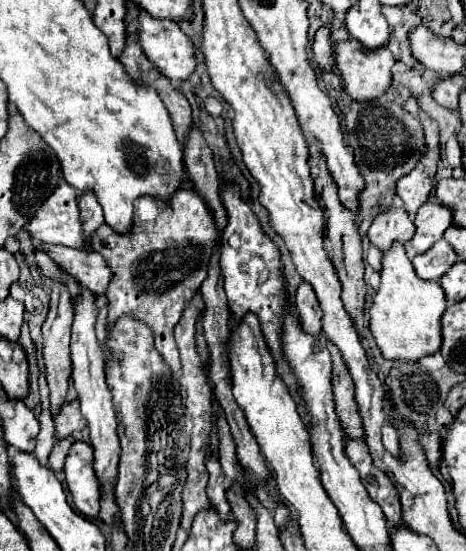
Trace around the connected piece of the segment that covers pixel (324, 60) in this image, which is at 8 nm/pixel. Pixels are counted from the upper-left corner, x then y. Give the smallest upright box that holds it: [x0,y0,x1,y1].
[313,23,335,71]

